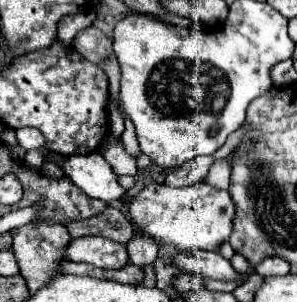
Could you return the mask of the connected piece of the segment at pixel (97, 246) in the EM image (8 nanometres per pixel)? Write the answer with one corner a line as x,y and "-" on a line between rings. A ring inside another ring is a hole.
81,237
71,239
67,247
69,261
83,261
101,269
121,269
129,263
125,245
105,237

